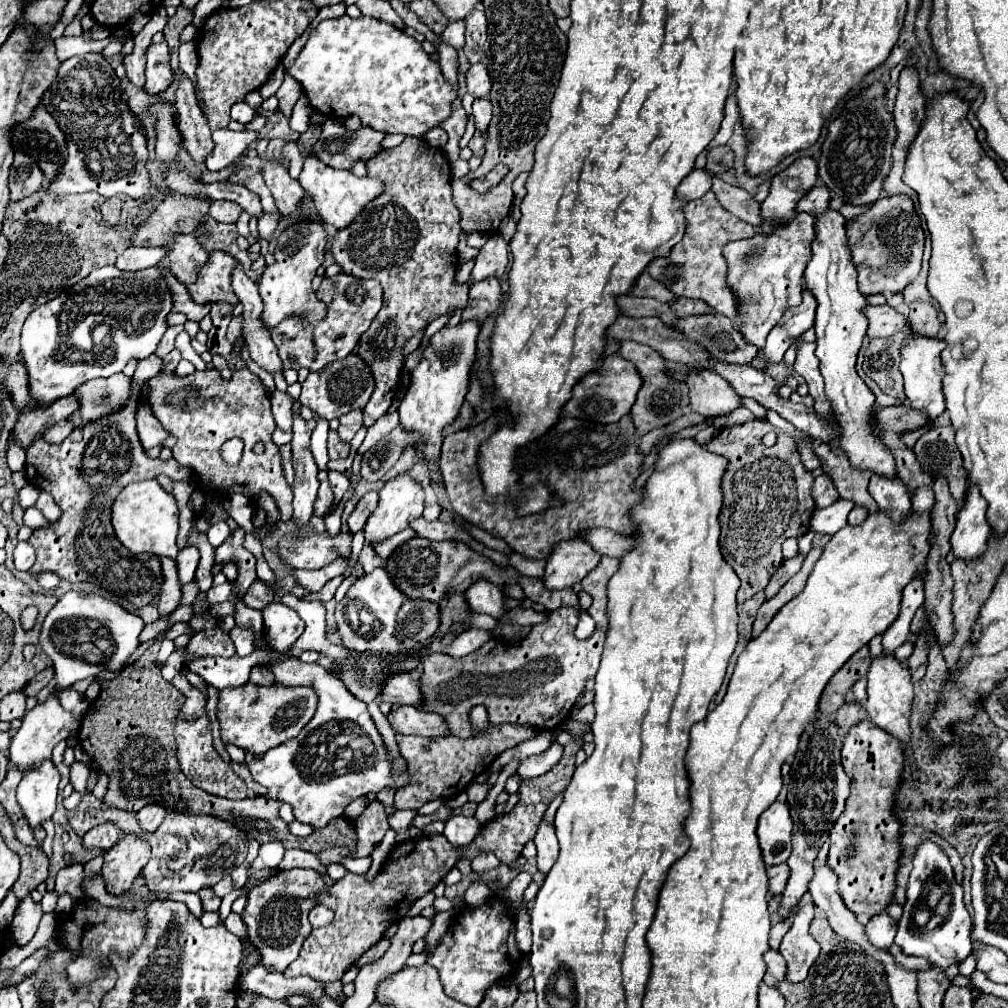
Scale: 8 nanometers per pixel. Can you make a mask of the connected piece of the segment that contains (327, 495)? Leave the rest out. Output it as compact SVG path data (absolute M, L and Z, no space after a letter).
M321 470L319 472L319 494L317 494L317 500L313 506L313 508L317 508L317 516L325 518L333 508L333 500L335 498L333 498L333 490L331 490L329 480L327 480L327 472Z

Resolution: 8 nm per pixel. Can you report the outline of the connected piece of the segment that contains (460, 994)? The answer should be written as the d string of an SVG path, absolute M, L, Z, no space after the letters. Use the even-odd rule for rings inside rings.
M491 898L481 908L463 908L443 940L431 950L429 964L439 970L445 994L467 1004L479 1006L485 990L501 976L519 968L521 952L515 946L515 920L505 912L499 898Z

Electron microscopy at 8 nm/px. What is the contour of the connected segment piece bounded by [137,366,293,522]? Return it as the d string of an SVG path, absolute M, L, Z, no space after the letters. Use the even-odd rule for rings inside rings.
M247 366L233 370L231 380L221 378L217 368L205 368L203 372L199 370L189 376L177 376L175 372L167 376L159 372L139 386L137 400L141 398L149 404L153 416L163 424L163 428L177 438L173 456L183 466L193 468L195 478L205 492L217 492L221 496L241 492L249 498L255 498L261 490L267 490L277 502L281 520L287 522L293 516L293 492L281 468L279 446L271 440L271 434L277 426L271 414L269 394L265 392L259 376ZM229 438L241 438L245 442L243 458L237 466L225 464L219 456L219 448ZM257 442L265 444L263 454L253 452Z

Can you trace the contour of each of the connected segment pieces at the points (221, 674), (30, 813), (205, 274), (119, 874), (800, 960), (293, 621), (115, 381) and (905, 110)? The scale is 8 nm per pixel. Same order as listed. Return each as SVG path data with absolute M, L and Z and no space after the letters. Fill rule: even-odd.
M175 648L177 654L183 656L183 660L189 664L189 670L199 674L205 682L213 684L217 690L225 688L239 688L249 682L249 670L257 664L265 664L267 660L273 660L265 654L249 654L245 658L233 656L233 658L217 658L217 656L189 656L187 648Z
M47 760L41 768L23 774L23 780L17 788L17 802L33 830L41 828L43 822L55 814L57 784L59 772L51 760Z
M213 250L209 252L209 258L203 266L197 268L197 280L193 284L187 284L189 296L195 304L213 304L213 302L229 302L237 304L237 296L231 288L229 272L233 270L235 260L221 252Z
M123 834L115 842L115 846L105 854L105 862L101 868L107 892L125 892L125 888L129 888L137 872L141 872L147 864L149 852L149 842L143 840L143 836Z
M807 900L795 914L795 920L789 932L783 936L783 942L779 946L779 952L787 962L789 982L803 982L807 978L809 968L819 956L819 944L807 932L813 920L813 914L815 914L815 904L813 900Z
M269 604L263 608L263 620L265 620L265 634L269 636L273 648L287 654L297 638L303 634L305 624L299 618L299 614L285 606L285 604Z
M123 372L109 378L95 378L77 388L73 396L79 402L79 416L83 424L95 422L101 416L113 414L125 408L129 402L133 378L127 378Z
M905 66L899 74L899 92L893 118L897 128L895 150L899 150L901 156L907 156L925 118L925 98L919 94L919 76L911 66Z

